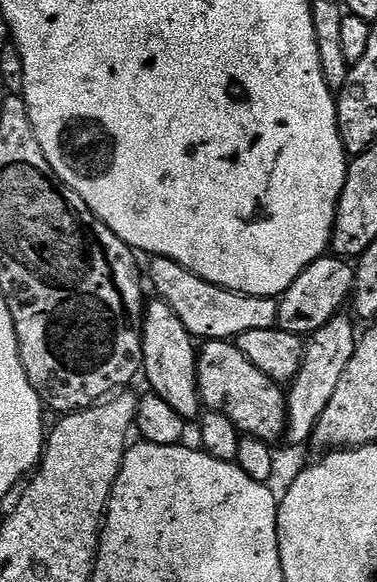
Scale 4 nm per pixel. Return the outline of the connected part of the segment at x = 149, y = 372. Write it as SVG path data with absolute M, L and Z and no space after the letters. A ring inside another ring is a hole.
M157 299L151 301L151 305L149 302L145 306L142 319L142 367L144 378L146 377L147 383L150 384L148 386L149 392L155 393L160 399L164 399L164 403L168 403L168 407L172 407L172 411L176 411L176 415L187 419L193 419L194 416L197 418L203 412L204 406L198 390L199 350L196 348L195 338L191 337L184 327L184 323L180 323L180 319L176 319L176 311L172 311L172 307L168 307L168 303Z

